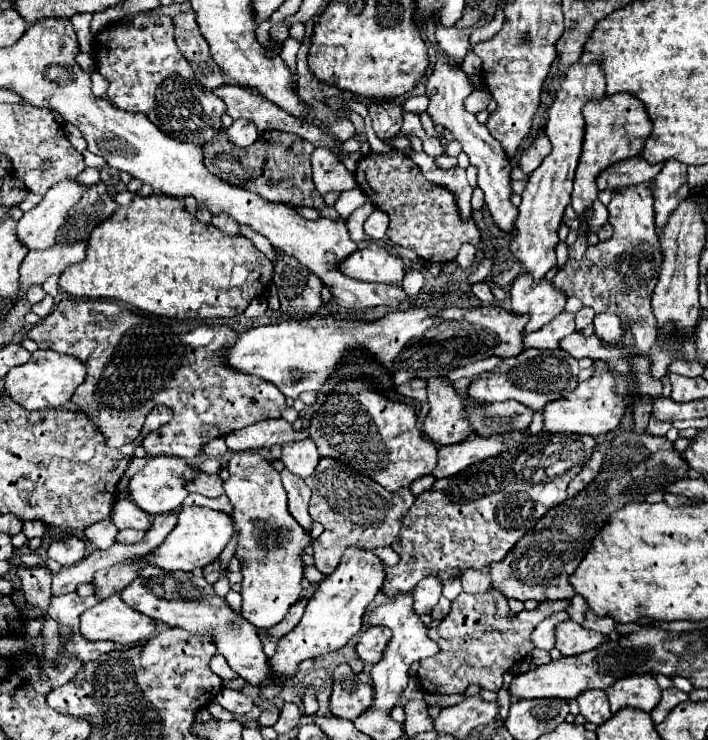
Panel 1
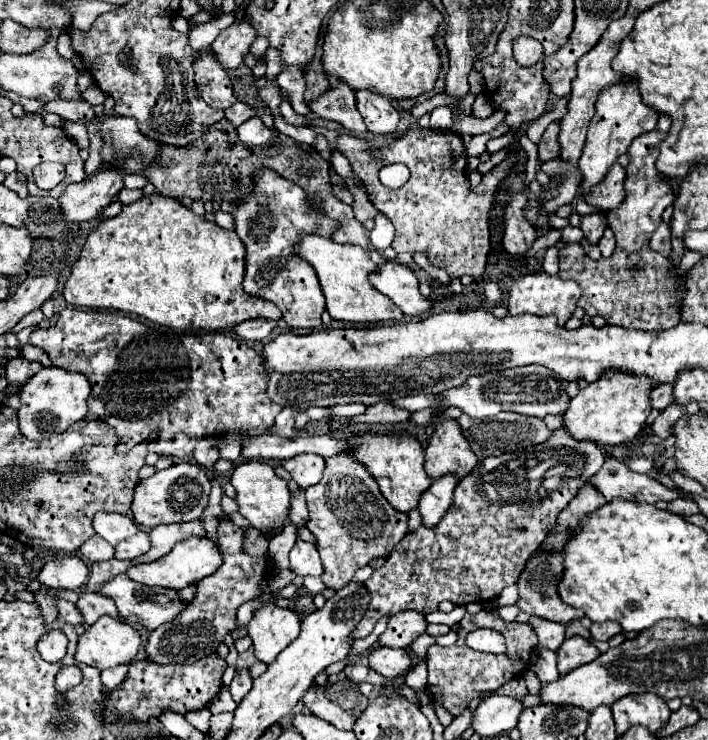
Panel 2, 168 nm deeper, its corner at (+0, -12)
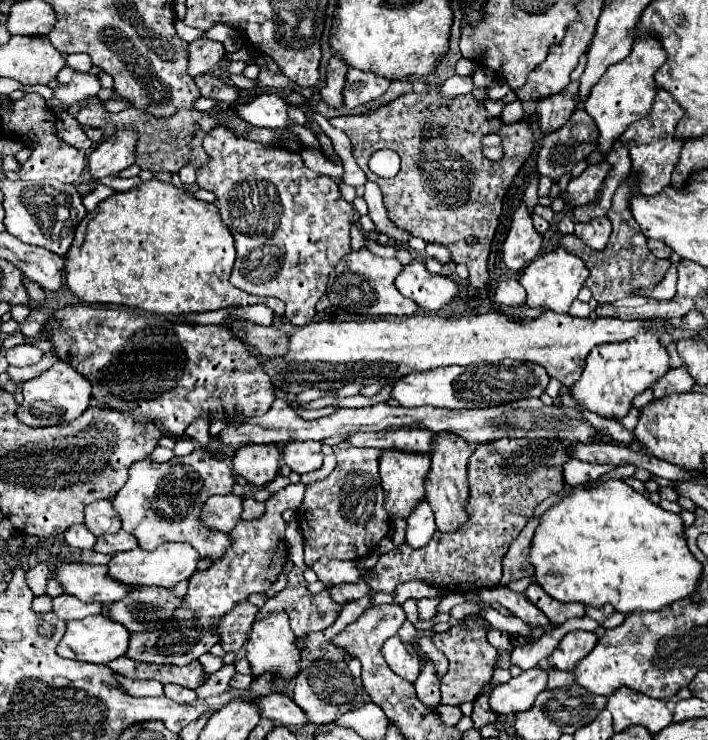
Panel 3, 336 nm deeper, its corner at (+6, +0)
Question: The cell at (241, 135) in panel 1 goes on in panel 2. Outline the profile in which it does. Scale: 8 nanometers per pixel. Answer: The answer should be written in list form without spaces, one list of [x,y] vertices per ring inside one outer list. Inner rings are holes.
[[[254,116],[254,118],[246,120],[244,124],[240,124],[236,128],[236,132],[238,132],[238,138],[242,140],[242,144],[246,144],[248,148],[266,144],[270,138],[276,136],[276,132],[270,130],[270,128],[266,128],[258,116]]]

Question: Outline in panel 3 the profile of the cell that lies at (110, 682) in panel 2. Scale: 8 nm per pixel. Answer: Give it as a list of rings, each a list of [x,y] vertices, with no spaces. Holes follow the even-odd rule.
[[[116,674],[116,680],[124,686],[124,690],[132,692],[132,696],[164,696],[164,686],[154,680],[128,680],[124,676]]]

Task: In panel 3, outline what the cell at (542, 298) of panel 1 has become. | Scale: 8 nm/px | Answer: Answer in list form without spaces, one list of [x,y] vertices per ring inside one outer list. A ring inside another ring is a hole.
[[[558,246],[556,250],[544,254],[544,256],[538,256],[536,260],[530,262],[530,266],[524,270],[522,278],[520,278],[520,284],[526,288],[528,292],[528,298],[526,298],[526,304],[536,308],[536,306],[546,306],[554,312],[562,312],[566,314],[570,304],[576,300],[580,288],[584,286],[586,278],[588,278],[588,268],[584,264],[582,258],[578,258],[576,254],[568,252],[564,246]]]

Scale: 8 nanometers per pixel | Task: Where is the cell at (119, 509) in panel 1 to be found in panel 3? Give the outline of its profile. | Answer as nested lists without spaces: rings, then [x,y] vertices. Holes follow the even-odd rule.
[[[96,500],[84,508],[84,524],[88,530],[98,534],[112,534],[120,530],[120,518],[112,508],[110,500]]]

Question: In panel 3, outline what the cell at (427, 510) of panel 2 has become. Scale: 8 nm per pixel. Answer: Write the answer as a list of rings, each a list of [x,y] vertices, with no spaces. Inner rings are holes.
[[[428,502],[420,504],[420,508],[416,508],[416,512],[412,512],[412,516],[406,520],[406,542],[410,548],[418,550],[424,548],[434,532],[436,532],[436,524],[434,524],[434,512],[430,510]]]

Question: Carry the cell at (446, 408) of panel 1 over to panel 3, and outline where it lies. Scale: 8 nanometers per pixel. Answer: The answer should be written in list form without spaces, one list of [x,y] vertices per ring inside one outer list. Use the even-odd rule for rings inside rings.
[[[440,434],[436,440],[436,452],[432,452],[432,472],[428,476],[428,504],[434,512],[438,532],[456,532],[462,524],[468,522],[466,504],[470,498],[468,492],[468,458],[472,456],[470,446],[460,440],[460,436]]]

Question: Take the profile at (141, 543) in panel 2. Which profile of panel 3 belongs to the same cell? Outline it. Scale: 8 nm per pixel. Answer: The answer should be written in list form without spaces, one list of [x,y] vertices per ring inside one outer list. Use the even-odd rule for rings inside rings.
[[[120,530],[116,534],[102,534],[96,536],[96,544],[94,550],[102,552],[102,554],[116,554],[116,552],[124,552],[124,550],[132,550],[136,548],[136,538],[130,536],[128,532]]]

